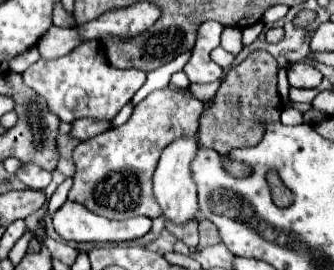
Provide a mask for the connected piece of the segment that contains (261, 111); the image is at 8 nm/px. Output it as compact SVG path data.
M253 51L243 63L231 67L223 79L219 91L211 99L211 107L201 115L199 121L199 145L211 147L221 154L225 170L234 177L249 175L249 167L241 162L231 161L229 151L235 147L257 145L263 137L261 121L279 121L283 111L281 97L277 93L277 61L265 51Z

